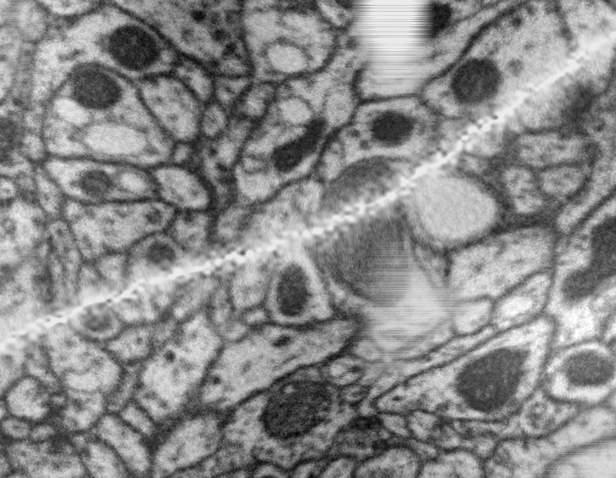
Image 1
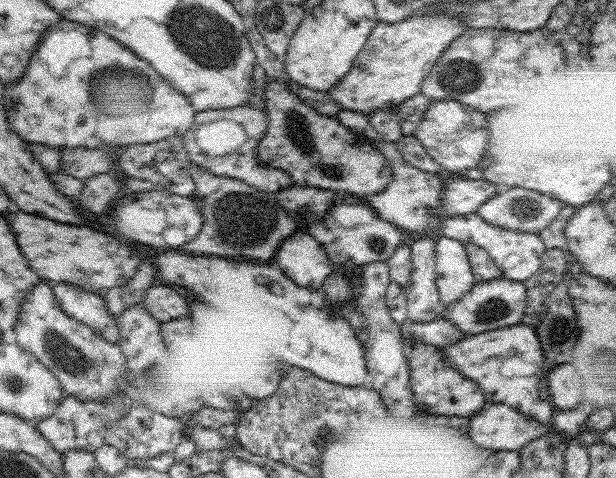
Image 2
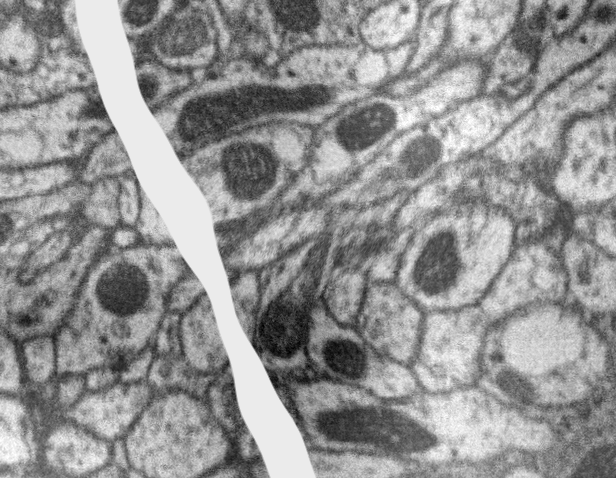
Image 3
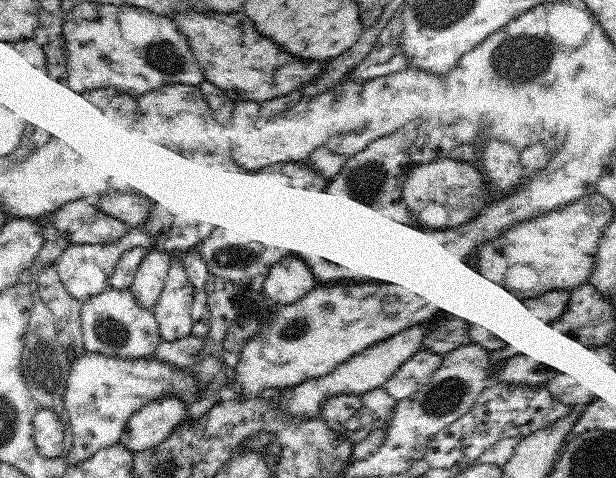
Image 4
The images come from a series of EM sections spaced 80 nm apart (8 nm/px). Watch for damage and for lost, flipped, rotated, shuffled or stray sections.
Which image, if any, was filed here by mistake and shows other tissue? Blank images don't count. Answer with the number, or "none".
3

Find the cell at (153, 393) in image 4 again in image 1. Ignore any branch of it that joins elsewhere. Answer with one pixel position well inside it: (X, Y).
(88, 373)

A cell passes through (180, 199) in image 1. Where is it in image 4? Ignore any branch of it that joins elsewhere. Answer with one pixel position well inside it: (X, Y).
(132, 211)

